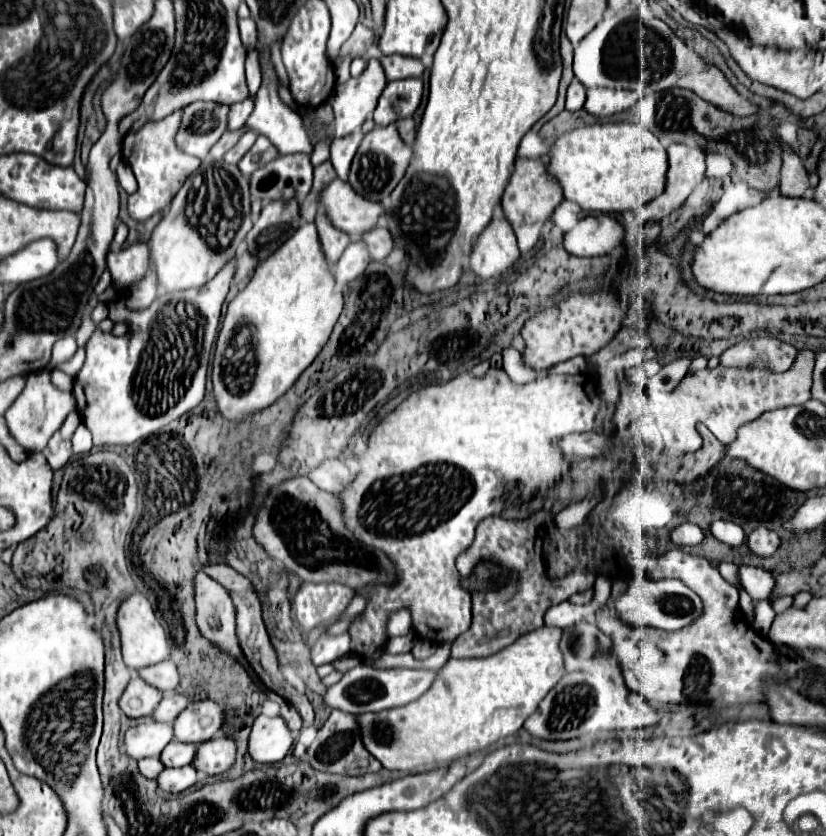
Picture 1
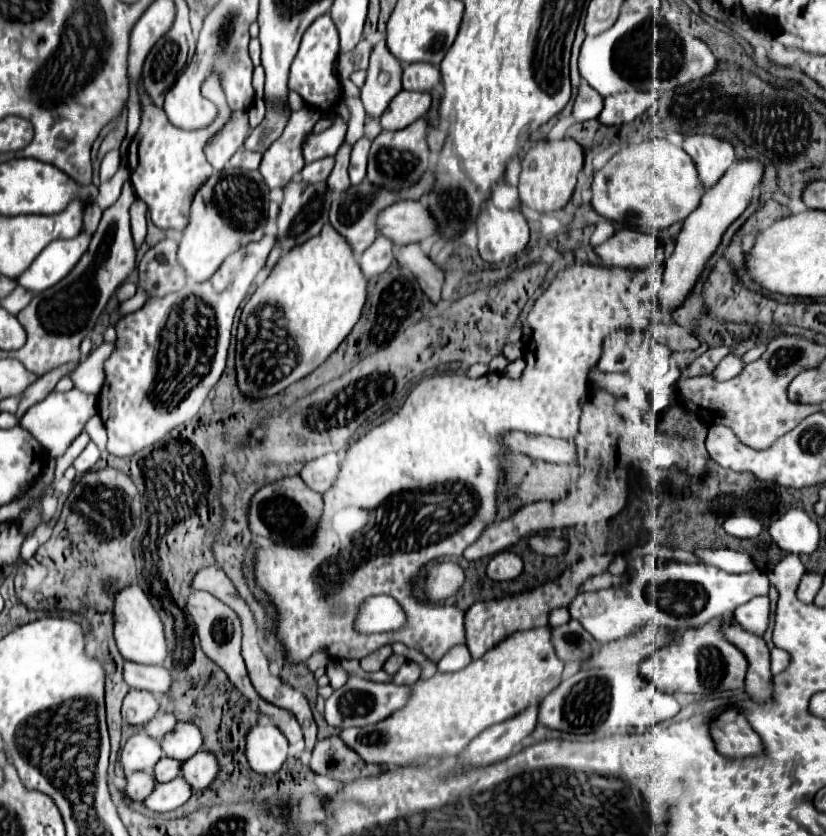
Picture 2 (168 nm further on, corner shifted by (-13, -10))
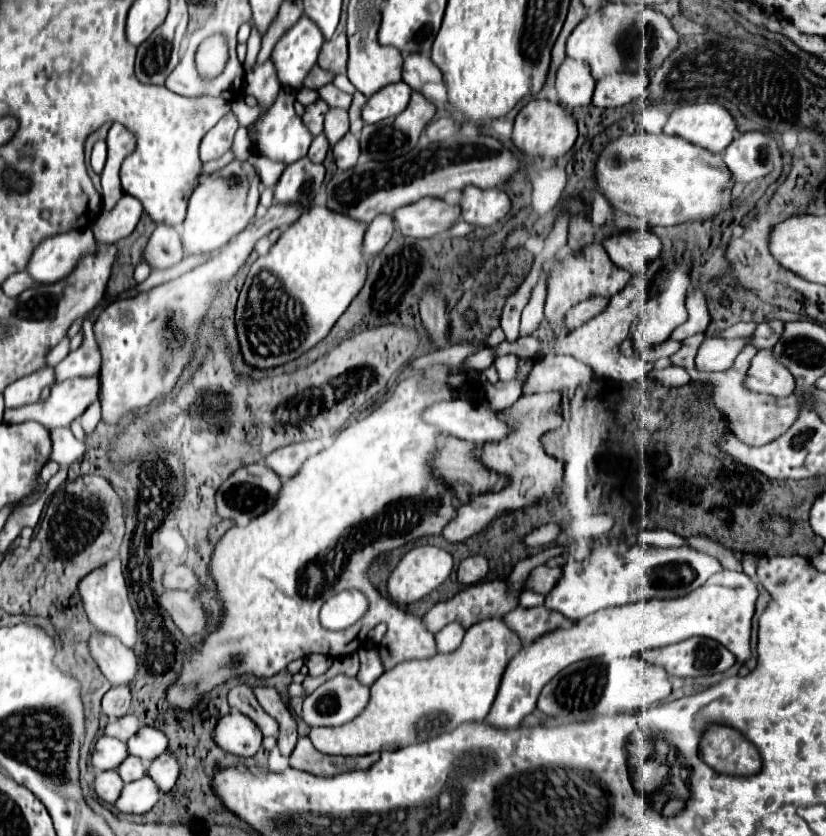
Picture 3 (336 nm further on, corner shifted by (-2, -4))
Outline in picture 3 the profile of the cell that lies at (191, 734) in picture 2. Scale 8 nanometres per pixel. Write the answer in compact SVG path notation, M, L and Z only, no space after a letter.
M143 726L127 740L127 752L131 756L141 758L145 764L155 760L159 754L167 750L167 736L153 726Z

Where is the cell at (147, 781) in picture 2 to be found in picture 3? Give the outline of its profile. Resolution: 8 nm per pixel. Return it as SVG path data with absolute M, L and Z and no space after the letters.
M115 770L99 772L93 780L93 790L95 790L97 798L105 804L113 804L115 798L119 798L121 788L123 788L123 780L119 778L119 774Z

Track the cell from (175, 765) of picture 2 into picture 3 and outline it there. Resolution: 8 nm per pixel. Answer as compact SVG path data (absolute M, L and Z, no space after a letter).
M127 756L127 758L119 764L117 772L119 772L119 776L121 776L123 782L133 782L133 780L143 778L145 772L147 772L147 768L145 768L143 762L139 762L139 758L131 758L131 756Z

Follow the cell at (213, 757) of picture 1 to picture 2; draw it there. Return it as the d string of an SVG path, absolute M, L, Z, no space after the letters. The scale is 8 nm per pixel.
M198 752L182 764L182 776L194 784L196 790L208 788L220 772L220 762L212 752Z

